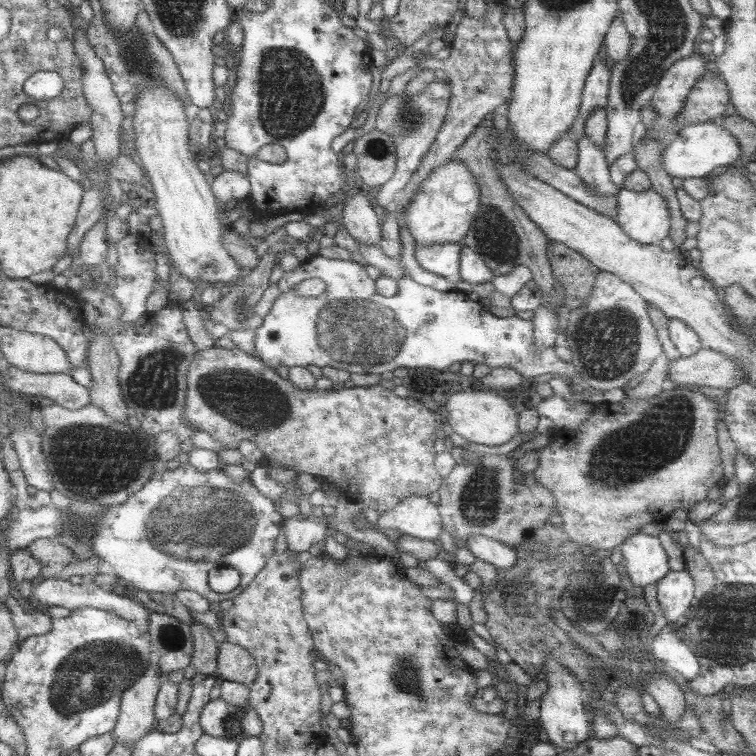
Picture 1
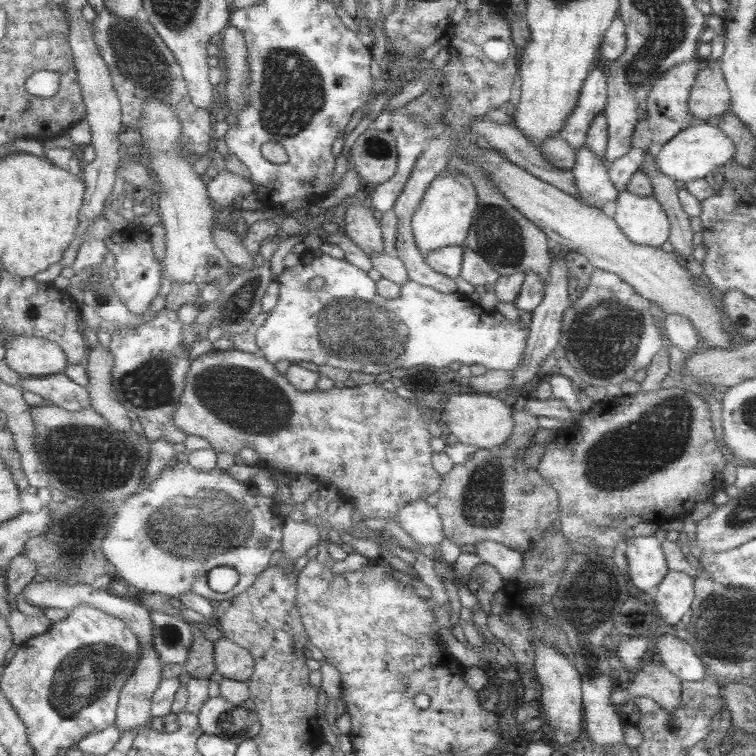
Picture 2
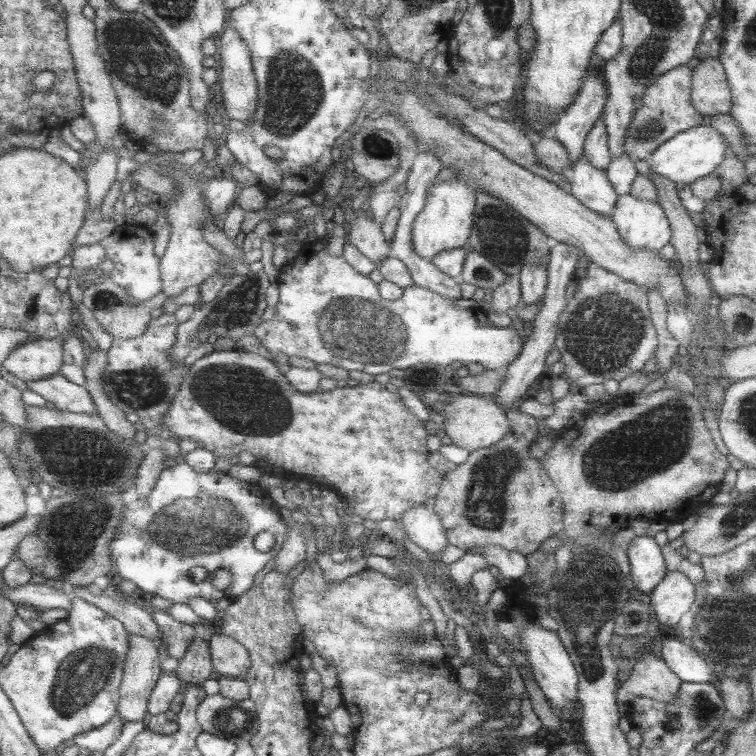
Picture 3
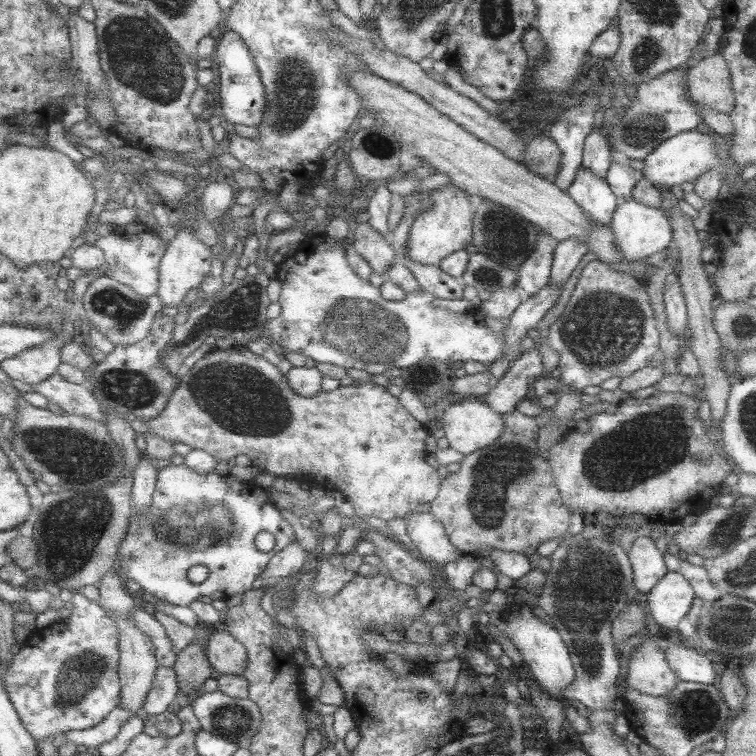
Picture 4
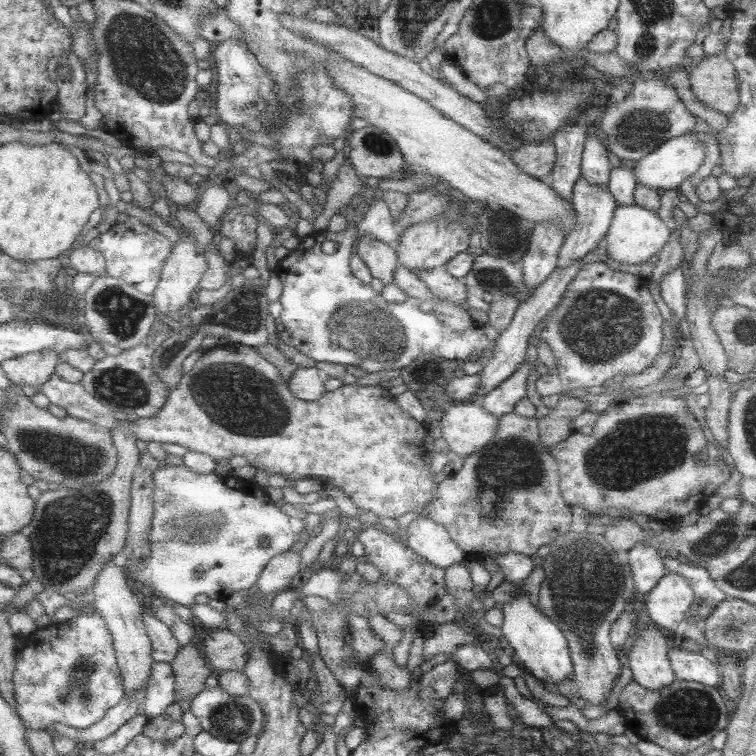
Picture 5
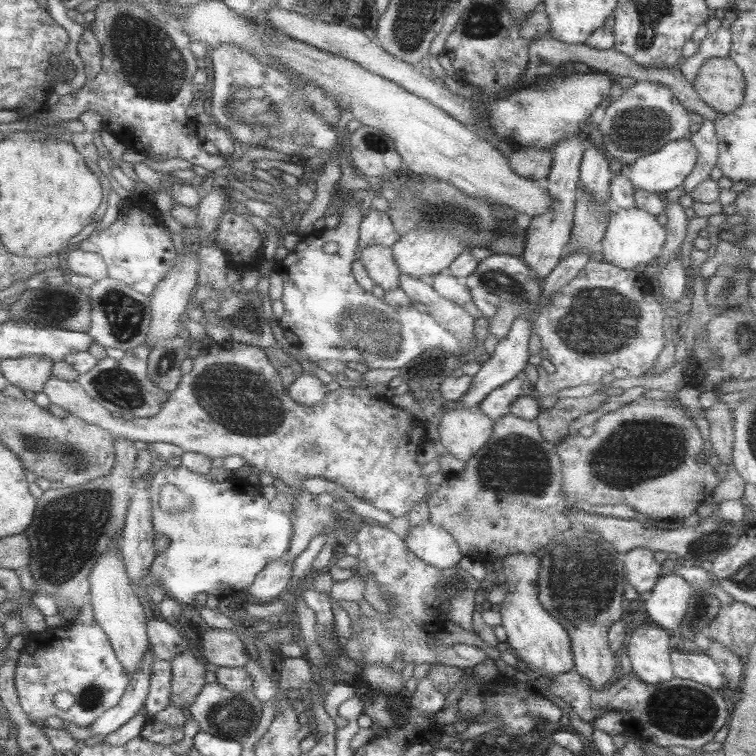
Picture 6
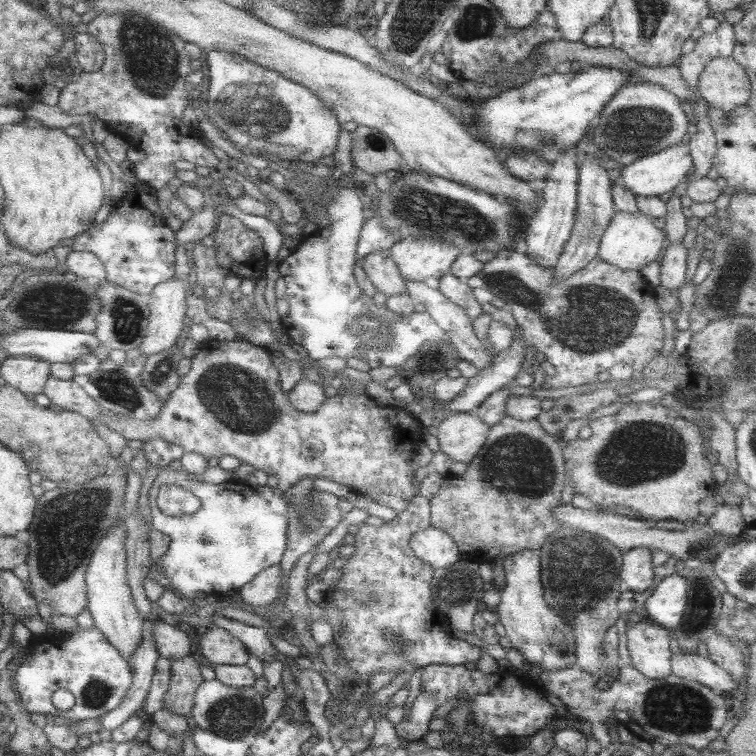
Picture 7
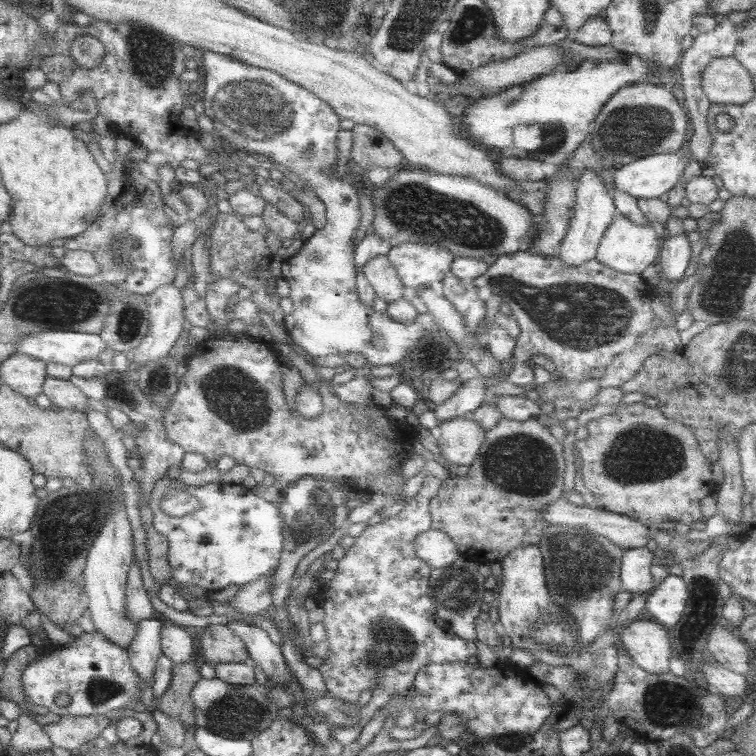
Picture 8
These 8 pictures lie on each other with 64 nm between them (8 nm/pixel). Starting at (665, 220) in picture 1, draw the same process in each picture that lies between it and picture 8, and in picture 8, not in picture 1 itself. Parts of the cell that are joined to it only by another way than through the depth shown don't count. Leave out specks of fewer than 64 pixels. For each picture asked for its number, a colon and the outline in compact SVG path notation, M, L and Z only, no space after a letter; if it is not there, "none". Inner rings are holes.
2: M623 190L615 204L613 220L631 242L661 248L669 240L669 218L653 194L637 196Z
3: M629 192L619 194L615 210L609 216L615 222L619 236L633 250L661 250L669 238L671 228L663 208L653 200L633 198Z
4: M619 198L617 208L611 216L611 232L617 248L623 254L623 260L641 260L655 252L665 250L671 244L671 224L669 218L657 206L645 206L631 198Z
5: M617 204L613 210L613 218L609 224L609 230L605 234L605 248L607 258L619 262L619 264L643 264L653 254L659 254L659 250L667 244L671 238L671 226L665 224L655 210L647 210L637 204Z
6: M615 208L607 220L603 240L599 242L599 250L605 262L621 270L633 270L635 266L645 266L653 262L661 254L665 236L667 236L665 226L657 224L657 218L653 214L641 208Z
7: M615 212L613 218L609 220L609 226L605 226L601 234L597 258L619 270L639 272L651 260L659 260L663 248L665 248L665 234L663 230L653 226L651 218L647 218L641 212Z
8: M617 214L617 218L607 226L607 230L601 236L595 260L599 260L603 266L617 270L621 274L639 274L649 264L657 264L661 242L663 242L663 236L657 236L649 226L649 222L647 224L631 222L631 218Z

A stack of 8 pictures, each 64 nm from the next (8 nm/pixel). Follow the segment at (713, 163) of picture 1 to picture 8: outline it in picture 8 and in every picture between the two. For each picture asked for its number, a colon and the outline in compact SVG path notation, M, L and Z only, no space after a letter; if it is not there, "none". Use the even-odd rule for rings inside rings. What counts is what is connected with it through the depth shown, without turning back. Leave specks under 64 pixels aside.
2: M693 122L685 130L681 130L675 138L671 138L655 156L655 166L665 176L679 180L679 182L691 182L691 180L703 180L707 172L721 170L727 160L733 160L735 146L733 140L729 140L715 122Z
3: M707 122L693 126L689 130L683 130L681 134L675 134L673 138L669 138L667 142L663 142L647 160L651 172L655 172L661 178L667 178L671 182L679 182L679 184L691 184L697 178L709 176L711 172L717 172L723 158L725 158L725 150L727 150L727 142L725 138L711 128Z
4: M697 128L695 130L687 130L681 134L675 134L671 138L667 138L663 144L659 144L645 160L643 160L643 174L645 180L649 180L655 188L659 186L675 186L675 184L685 184L685 182L693 182L697 180L697 176L719 168L719 158L717 158L717 148L715 148L715 140L711 136L711 132L701 134Z
5: M689 132L689 134L665 140L657 150L653 150L647 156L643 156L637 162L637 166L635 166L633 172L635 172L637 184L653 188L653 190L663 188L663 192L665 192L665 190L679 188L681 182L685 182L689 176L693 176L699 170L699 166L703 164L703 160L705 160L703 140L697 136L697 132Z
6: M687 138L671 140L657 152L637 158L631 166L629 180L635 190L645 190L653 194L665 194L667 190L679 188L683 180L695 168L697 150Z
7: M683 140L679 144L665 146L665 150L659 150L655 154L643 156L643 158L637 158L635 162L627 164L621 170L621 182L635 196L657 196L657 198L665 198L687 176L687 172L689 172L691 166L693 166L693 158L689 154L689 146Z
8: M679 148L677 152L663 152L639 158L637 162L629 162L615 170L611 190L621 190L639 198L665 198L665 194L677 186L681 174L687 166L687 148Z

